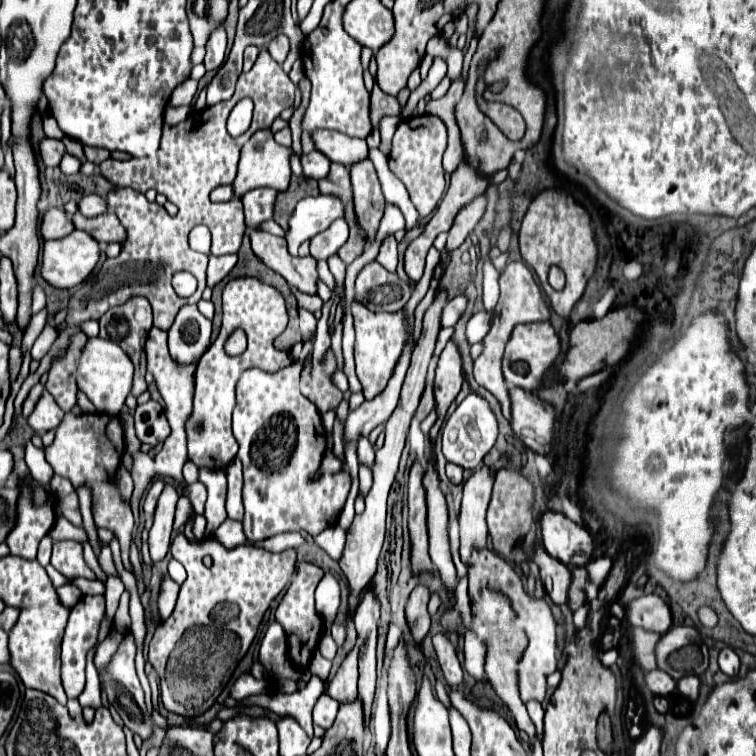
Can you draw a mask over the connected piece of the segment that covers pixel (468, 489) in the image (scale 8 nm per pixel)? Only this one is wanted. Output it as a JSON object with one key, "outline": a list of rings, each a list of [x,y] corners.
{"outline":[[[482,466],[474,476],[464,482],[464,496],[460,508],[460,556],[466,566],[470,566],[470,552],[474,548],[488,546],[486,528],[486,508],[490,504],[490,492],[494,486],[494,472]]]}

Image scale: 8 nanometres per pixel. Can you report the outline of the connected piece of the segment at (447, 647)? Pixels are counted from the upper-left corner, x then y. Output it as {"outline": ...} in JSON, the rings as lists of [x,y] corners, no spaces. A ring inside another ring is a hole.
{"outline":[[[436,634],[434,638],[434,650],[436,650],[436,658],[438,658],[438,664],[442,668],[442,676],[446,680],[448,686],[458,686],[462,684],[462,666],[460,666],[460,660],[458,660],[458,654],[456,654],[456,648],[454,644],[450,642],[450,638],[446,634]]]}

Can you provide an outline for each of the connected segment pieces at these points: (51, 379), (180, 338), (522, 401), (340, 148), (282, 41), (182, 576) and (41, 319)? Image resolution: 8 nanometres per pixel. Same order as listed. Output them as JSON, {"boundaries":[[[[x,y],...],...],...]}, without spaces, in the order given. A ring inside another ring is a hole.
{"boundaries":[[[[86,334],[74,336],[74,340],[70,340],[70,348],[66,348],[66,352],[62,352],[58,360],[54,360],[54,368],[50,368],[48,372],[46,390],[54,396],[54,400],[64,412],[70,412],[76,406],[74,372],[78,368],[78,356],[82,354],[86,340],[88,340]]],[[[182,306],[168,330],[170,356],[178,364],[196,364],[210,346],[212,322],[198,312],[198,306]]],[[[512,388],[510,398],[512,430],[532,452],[542,456],[550,454],[550,448],[554,446],[554,406],[522,388]]],[[[316,130],[312,138],[322,154],[326,154],[332,162],[344,164],[346,168],[350,168],[350,164],[356,164],[358,160],[368,158],[366,140],[344,136],[342,132],[334,130]]],[[[276,36],[270,44],[268,44],[268,52],[272,54],[272,58],[278,62],[278,64],[282,64],[284,60],[286,60],[286,56],[288,56],[288,52],[290,52],[290,40],[286,38],[286,36]]],[[[170,560],[168,573],[176,584],[182,584],[186,580],[186,570],[184,570],[184,566],[178,560]]],[[[44,307],[40,312],[32,316],[30,324],[28,325],[26,332],[23,334],[23,340],[21,344],[21,351],[23,356],[26,351],[30,351],[34,341],[42,332],[46,324],[47,315],[48,310],[46,307]]]]}

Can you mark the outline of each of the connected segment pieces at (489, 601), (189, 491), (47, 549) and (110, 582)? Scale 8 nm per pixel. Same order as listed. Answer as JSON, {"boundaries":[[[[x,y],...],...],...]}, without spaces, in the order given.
{"boundaries":[[[[482,592],[480,600],[474,604],[474,610],[472,610],[472,630],[478,634],[480,640],[484,640],[488,644],[486,676],[492,682],[498,698],[510,708],[518,728],[524,730],[530,738],[534,738],[536,730],[534,730],[534,724],[530,720],[528,712],[526,712],[524,702],[518,696],[518,682],[516,682],[516,662],[518,662],[518,658],[522,656],[522,652],[526,648],[526,634],[518,626],[516,616],[510,608],[510,602],[498,592]]],[[[196,482],[196,484],[188,484],[188,488],[185,488],[182,495],[190,498],[190,502],[195,509],[196,514],[202,515],[204,513],[207,489],[202,482]]],[[[46,536],[40,542],[40,548],[38,548],[38,562],[42,566],[48,566],[50,564],[50,552],[52,552],[52,540],[50,540],[50,536]]],[[[107,575],[105,586],[106,616],[108,617],[108,624],[110,624],[110,628],[112,628],[114,616],[119,605],[120,597],[125,590],[125,586],[119,577],[111,575]]]]}

